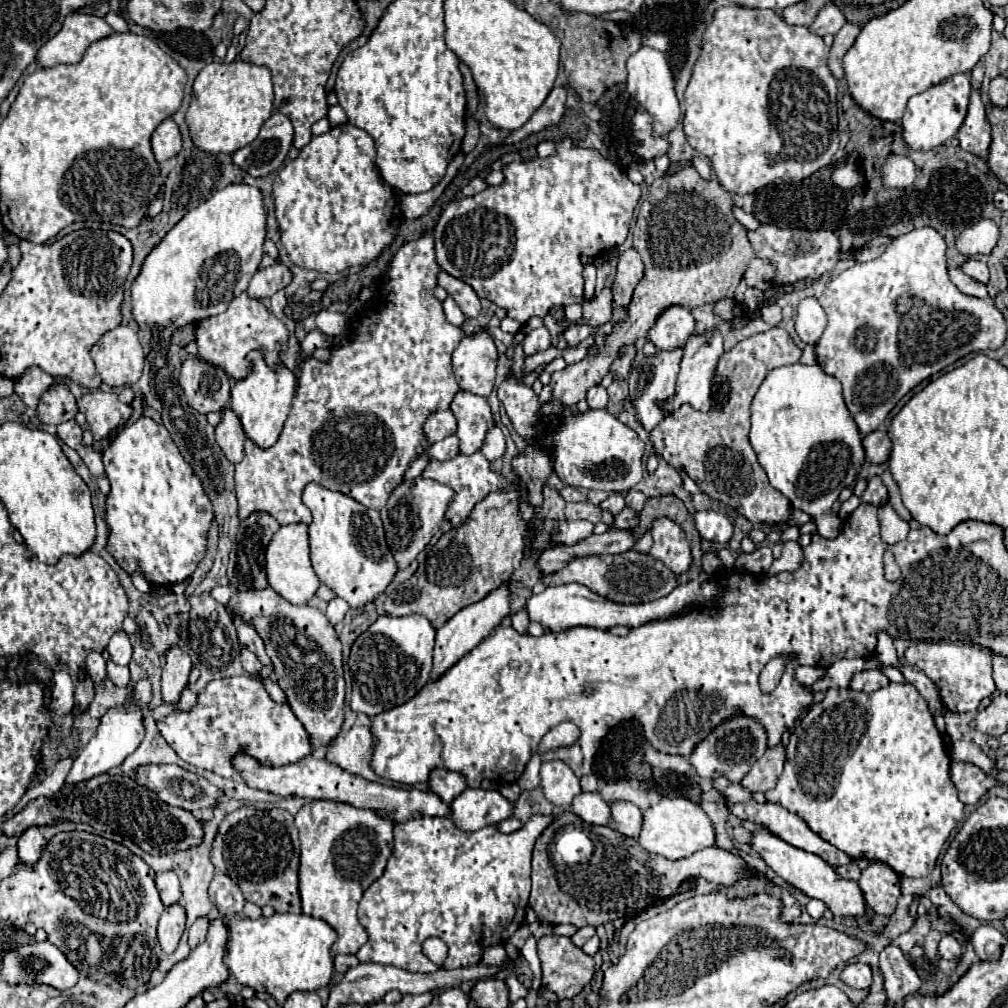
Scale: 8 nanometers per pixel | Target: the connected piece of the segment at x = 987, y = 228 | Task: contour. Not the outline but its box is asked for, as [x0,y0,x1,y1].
[956,219,1000,257]

